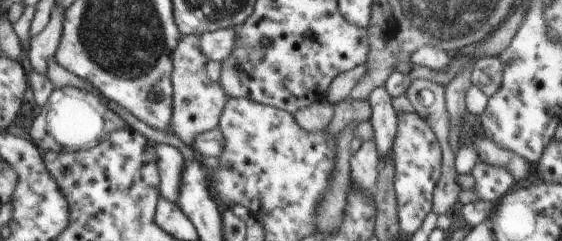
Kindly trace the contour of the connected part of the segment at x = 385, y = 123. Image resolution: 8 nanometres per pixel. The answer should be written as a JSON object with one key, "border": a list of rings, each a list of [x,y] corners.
{"border":[[[381,86],[375,88],[368,97],[371,109],[369,123],[374,132],[374,142],[378,157],[381,159],[392,149],[392,141],[396,134],[397,112],[391,106],[392,97]]]}

